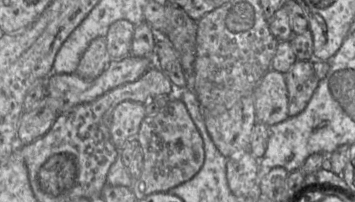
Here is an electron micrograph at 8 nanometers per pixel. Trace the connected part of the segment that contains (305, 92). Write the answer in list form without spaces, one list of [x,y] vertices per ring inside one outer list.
[[[297,60],[284,76],[288,91],[288,115],[296,116],[306,108],[320,80],[312,61]]]

